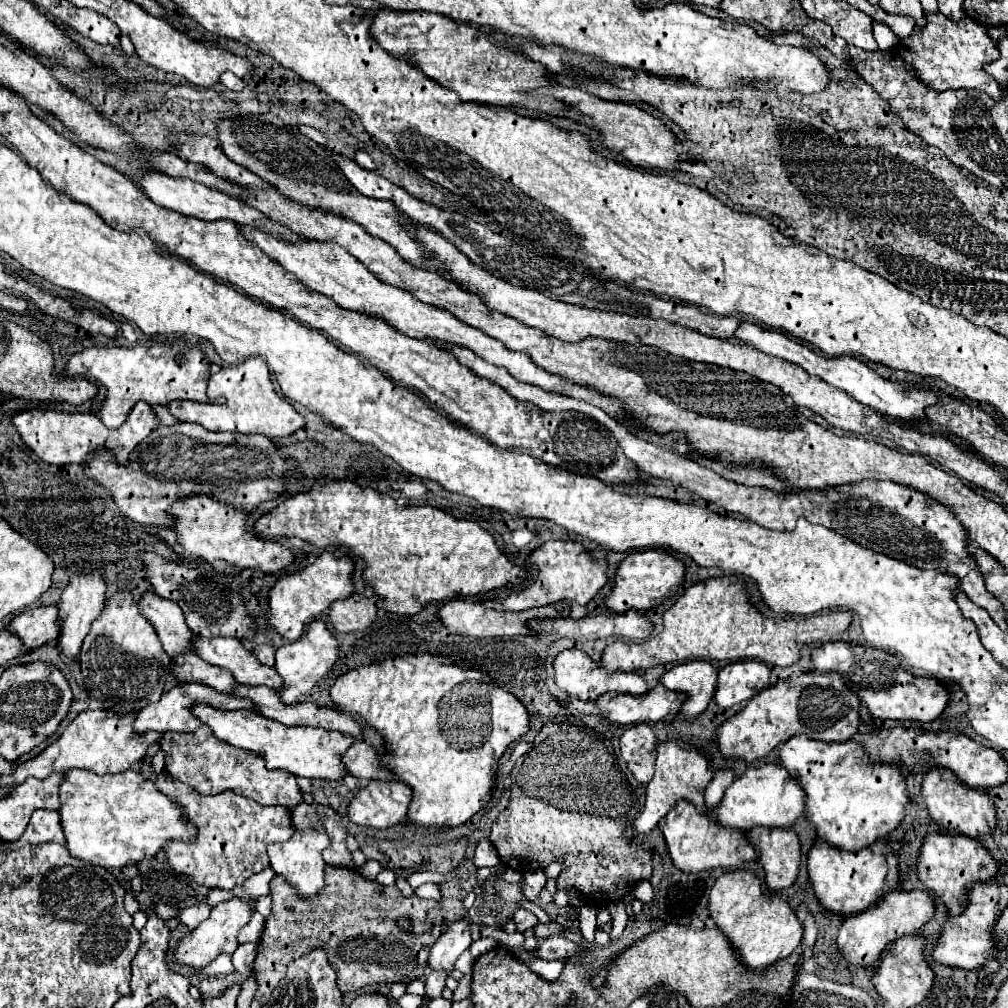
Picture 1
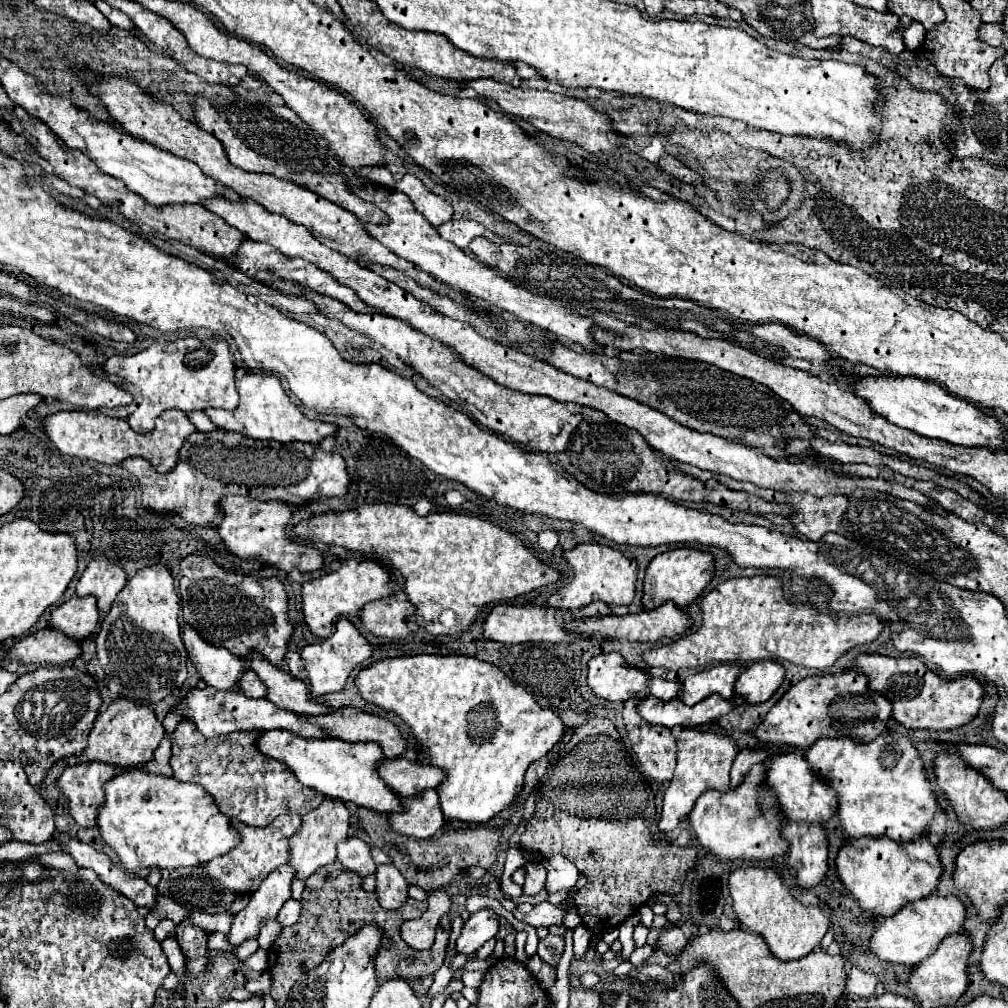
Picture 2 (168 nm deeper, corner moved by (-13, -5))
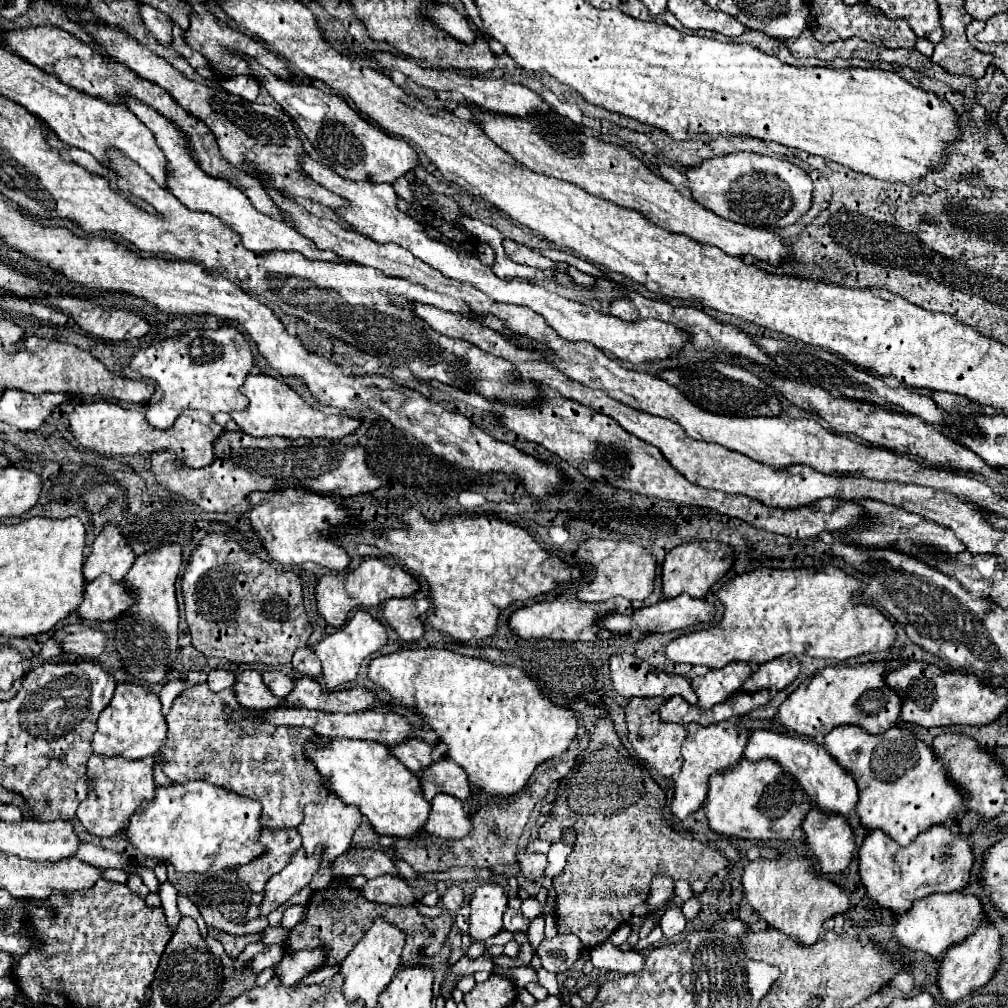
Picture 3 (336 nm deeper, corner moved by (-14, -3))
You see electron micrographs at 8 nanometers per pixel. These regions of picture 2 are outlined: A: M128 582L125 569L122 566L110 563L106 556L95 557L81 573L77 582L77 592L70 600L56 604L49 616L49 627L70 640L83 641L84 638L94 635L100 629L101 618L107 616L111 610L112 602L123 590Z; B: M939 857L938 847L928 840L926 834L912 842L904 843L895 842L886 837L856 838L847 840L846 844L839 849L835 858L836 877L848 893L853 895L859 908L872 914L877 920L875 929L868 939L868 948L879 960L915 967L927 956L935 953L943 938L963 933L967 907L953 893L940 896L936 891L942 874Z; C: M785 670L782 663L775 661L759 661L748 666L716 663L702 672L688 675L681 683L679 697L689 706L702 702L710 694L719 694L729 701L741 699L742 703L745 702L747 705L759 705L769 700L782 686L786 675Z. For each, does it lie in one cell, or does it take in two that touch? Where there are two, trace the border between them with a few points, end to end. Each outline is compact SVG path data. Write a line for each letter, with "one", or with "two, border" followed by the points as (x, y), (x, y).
A: two, border (75, 595), (78, 597), (91, 595), (95, 599), (96, 608), (101, 617)
B: two, border (936, 892), (920, 899), (909, 901), (890, 916), (877, 920)
C: two, border (743, 666), (733, 684), (733, 696), (735, 698)

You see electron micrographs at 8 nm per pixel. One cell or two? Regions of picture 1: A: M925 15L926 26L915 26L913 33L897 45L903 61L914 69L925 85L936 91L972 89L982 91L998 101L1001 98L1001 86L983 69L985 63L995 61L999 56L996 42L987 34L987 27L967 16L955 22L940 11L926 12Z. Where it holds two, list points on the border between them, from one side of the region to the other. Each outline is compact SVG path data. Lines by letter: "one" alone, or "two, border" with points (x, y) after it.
A: one

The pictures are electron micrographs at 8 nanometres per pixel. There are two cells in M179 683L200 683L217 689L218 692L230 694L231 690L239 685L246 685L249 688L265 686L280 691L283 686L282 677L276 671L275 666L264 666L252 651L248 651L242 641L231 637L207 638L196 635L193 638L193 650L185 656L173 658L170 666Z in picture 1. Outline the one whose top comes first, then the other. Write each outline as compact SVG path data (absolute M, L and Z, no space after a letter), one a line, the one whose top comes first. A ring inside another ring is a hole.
M196 635L193 638L192 652L210 665L229 669L239 685L246 685L249 688L265 686L275 692L280 691L283 686L282 677L275 666L262 665L252 651L248 651L242 645L240 639Z
M192 651L185 656L173 658L173 664L170 668L176 673L179 683L198 682L227 694L230 694L231 690L237 687L234 675L229 669L210 665L210 663L193 654Z

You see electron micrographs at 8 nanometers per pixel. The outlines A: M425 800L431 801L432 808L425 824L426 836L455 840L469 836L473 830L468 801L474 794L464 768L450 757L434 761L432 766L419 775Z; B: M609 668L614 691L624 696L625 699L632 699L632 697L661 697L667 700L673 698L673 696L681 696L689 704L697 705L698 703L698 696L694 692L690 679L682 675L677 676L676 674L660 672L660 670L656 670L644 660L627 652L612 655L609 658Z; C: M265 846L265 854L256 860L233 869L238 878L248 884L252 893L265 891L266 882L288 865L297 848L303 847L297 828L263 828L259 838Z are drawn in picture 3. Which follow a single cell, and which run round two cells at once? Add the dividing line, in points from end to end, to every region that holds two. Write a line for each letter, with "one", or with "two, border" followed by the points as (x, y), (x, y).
A: two, border (430, 800), (438, 793), (449, 793), (467, 804)
B: one
C: one

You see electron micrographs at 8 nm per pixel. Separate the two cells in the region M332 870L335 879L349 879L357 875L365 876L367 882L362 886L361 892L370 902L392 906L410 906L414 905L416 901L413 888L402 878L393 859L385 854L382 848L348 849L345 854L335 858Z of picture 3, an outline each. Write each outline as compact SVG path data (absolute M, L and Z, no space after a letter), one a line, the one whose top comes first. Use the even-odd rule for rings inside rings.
M382 848L348 849L345 854L335 858L332 870L335 879L349 879L357 875L365 876L366 879L384 875L402 878L393 859Z
M390 875L367 879L361 892L370 902L392 906L410 906L416 901L413 888L407 881Z

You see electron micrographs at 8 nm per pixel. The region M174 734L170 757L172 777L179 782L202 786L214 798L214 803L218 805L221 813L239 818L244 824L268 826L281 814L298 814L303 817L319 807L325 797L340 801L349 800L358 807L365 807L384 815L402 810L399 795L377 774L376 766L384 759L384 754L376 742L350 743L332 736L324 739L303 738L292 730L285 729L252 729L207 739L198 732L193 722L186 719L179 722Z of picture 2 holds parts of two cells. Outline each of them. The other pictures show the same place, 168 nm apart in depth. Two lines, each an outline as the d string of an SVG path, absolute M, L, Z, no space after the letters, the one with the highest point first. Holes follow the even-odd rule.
M182 719L172 740L172 777L179 782L202 786L214 798L221 813L239 818L250 826L268 826L281 814L303 817L319 807L326 796L303 786L279 760L261 754L256 747L259 733L257 729L252 729L207 739L198 732L193 722Z
M277 729L260 731L256 737L256 747L261 754L283 763L303 786L317 790L326 797L349 800L358 807L384 815L402 810L399 795L377 774L376 766L384 759L384 754L376 742L350 743L332 736L324 739L303 738L292 730Z

